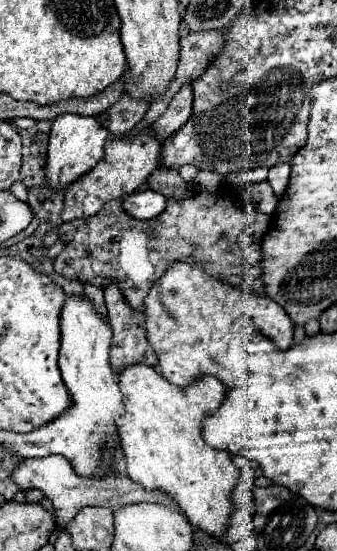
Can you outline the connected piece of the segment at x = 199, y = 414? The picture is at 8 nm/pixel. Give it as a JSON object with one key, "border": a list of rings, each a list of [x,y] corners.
{"border":[[[131,365],[119,377],[119,387],[123,393],[125,415],[119,419],[119,437],[121,449],[125,453],[127,475],[131,481],[139,483],[147,491],[161,491],[175,501],[175,505],[187,515],[195,529],[201,529],[207,535],[219,535],[227,531],[231,523],[231,493],[237,485],[237,469],[231,463],[231,455],[227,451],[215,451],[203,439],[203,419],[217,411],[217,407],[225,399],[225,385],[215,379],[199,379],[199,383],[191,387],[171,387],[167,379],[163,379],[155,369],[147,365]]]}

